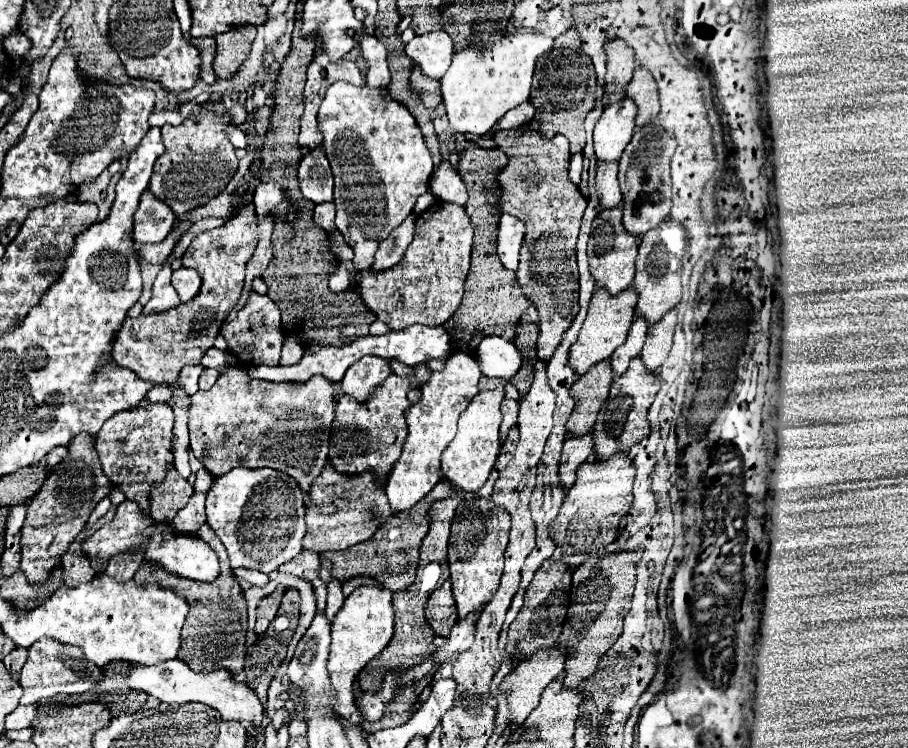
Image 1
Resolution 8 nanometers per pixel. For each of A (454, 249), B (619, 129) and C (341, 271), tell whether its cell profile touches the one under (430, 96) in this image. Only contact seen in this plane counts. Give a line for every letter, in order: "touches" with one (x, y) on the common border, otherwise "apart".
A: apart
B: apart
C: apart

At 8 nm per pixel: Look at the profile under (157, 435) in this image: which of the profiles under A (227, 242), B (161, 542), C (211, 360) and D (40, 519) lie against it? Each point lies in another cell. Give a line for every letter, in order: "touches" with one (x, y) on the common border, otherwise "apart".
A: touches (173, 433)
B: touches (138, 507)
C: apart
D: touches (100, 463)

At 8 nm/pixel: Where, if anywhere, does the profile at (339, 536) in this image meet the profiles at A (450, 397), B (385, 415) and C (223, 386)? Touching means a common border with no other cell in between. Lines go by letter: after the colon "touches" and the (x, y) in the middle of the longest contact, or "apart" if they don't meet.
A: touches (387, 499)
B: touches (356, 474)
C: touches (313, 483)

